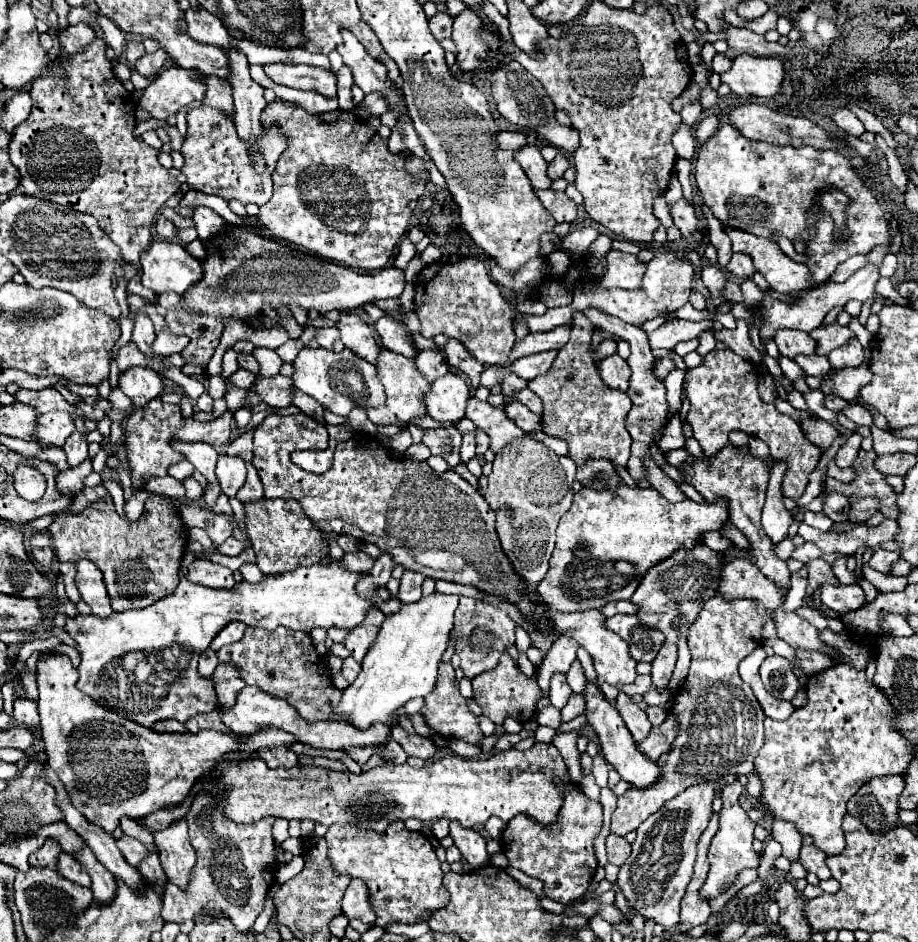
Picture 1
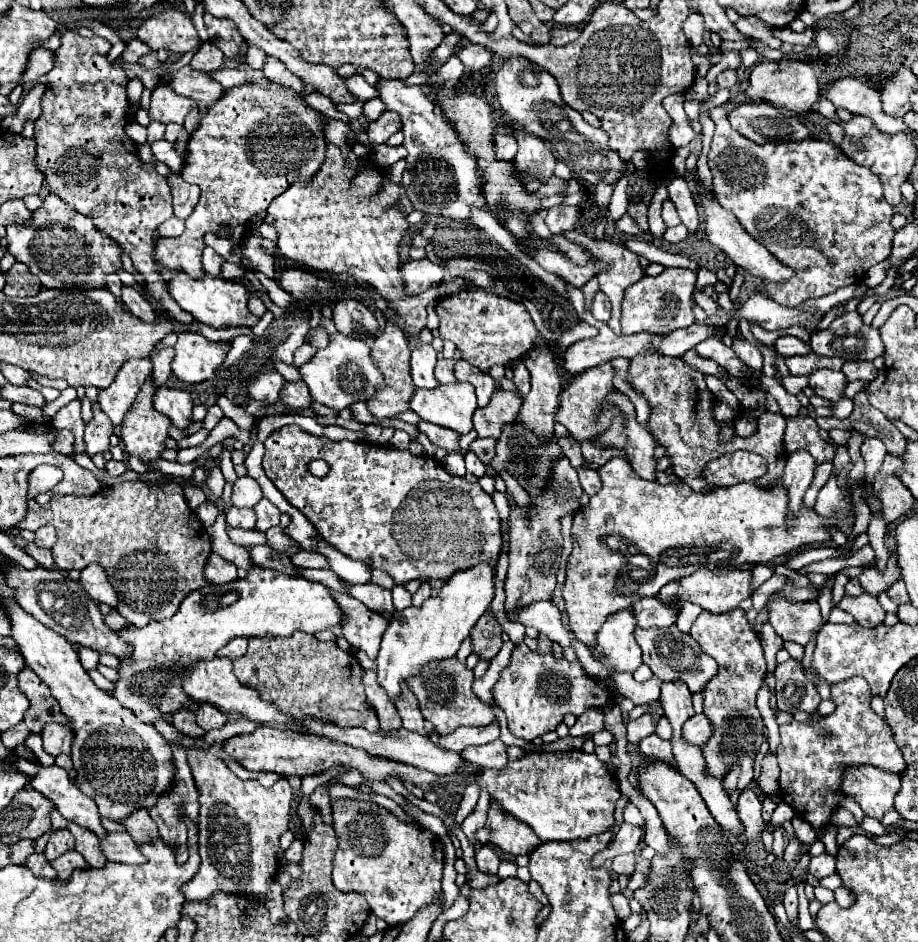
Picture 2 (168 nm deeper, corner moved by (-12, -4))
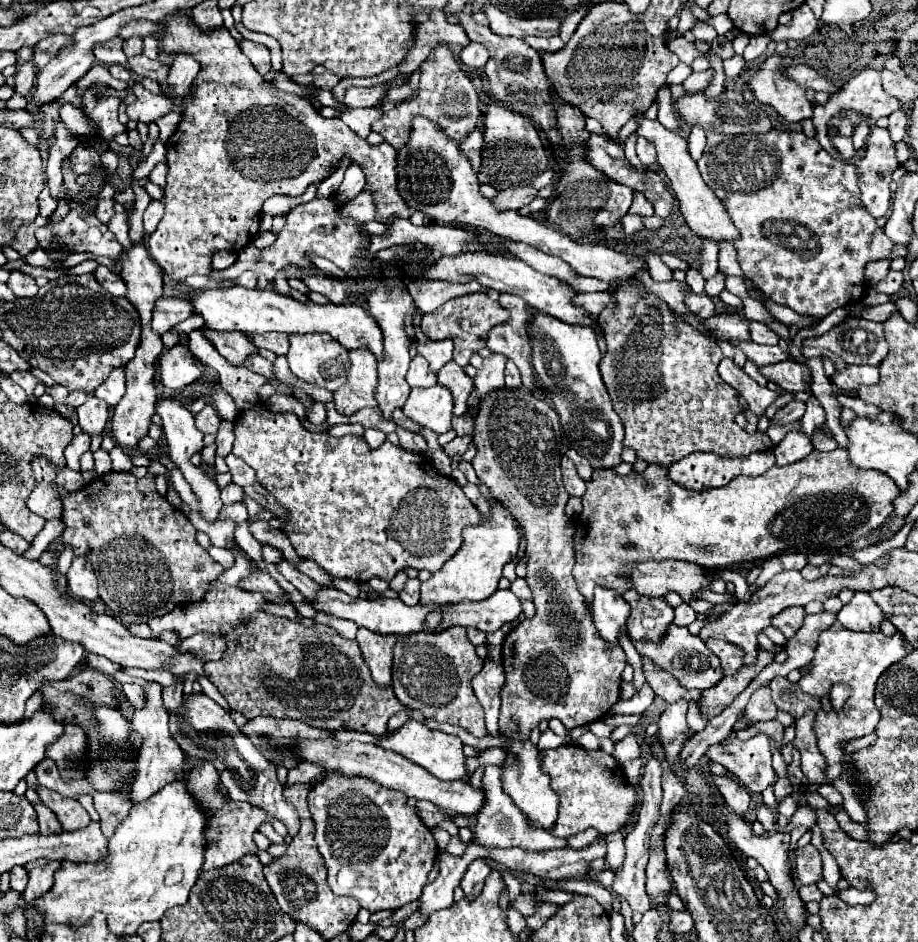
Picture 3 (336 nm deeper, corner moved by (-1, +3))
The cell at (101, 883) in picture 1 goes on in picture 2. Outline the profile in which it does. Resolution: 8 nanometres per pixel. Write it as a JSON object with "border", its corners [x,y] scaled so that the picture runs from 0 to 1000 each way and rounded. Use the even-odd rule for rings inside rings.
{"border":[[[74,874],[74,882],[83,891],[83,903],[98,916],[98,920],[109,923],[118,912],[113,910],[113,903],[109,903],[109,893],[102,884],[85,878],[83,874]]]}

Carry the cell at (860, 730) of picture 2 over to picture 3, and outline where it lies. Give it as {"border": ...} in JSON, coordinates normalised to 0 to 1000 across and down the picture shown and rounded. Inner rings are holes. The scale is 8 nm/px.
{"border":[[[910,726],[907,732],[905,732],[905,745],[907,745],[907,749],[910,749],[912,754],[916,754],[923,741],[925,741],[925,730],[918,728],[918,726]]]}

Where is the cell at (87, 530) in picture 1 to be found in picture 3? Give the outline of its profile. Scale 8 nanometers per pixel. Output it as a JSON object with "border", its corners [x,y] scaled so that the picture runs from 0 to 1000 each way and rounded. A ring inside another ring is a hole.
{"border":[[[119,501],[86,522],[69,524],[69,554],[73,563],[66,575],[80,580],[82,590],[97,592],[108,616],[108,637],[136,665],[178,654],[202,637],[219,637],[245,607],[215,577],[206,550],[171,524],[164,501],[154,510],[138,501]]]}

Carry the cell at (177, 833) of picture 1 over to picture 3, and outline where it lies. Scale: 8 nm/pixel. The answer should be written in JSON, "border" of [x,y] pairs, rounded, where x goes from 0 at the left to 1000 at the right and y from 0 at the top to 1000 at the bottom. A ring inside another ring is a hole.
{"border":[[[164,724],[156,730],[158,735],[158,749],[154,754],[147,754],[145,758],[145,773],[149,777],[154,777],[156,781],[156,792],[154,792],[154,800],[149,805],[149,824],[147,824],[147,830],[145,830],[145,851],[154,851],[154,849],[160,849],[162,845],[167,845],[171,839],[175,839],[180,832],[188,830],[188,828],[197,828],[202,826],[202,822],[197,820],[199,815],[199,809],[202,809],[202,800],[199,796],[195,794],[195,790],[186,783],[184,779],[184,756],[180,754],[178,749],[178,743],[175,743],[175,726],[171,724]]]}

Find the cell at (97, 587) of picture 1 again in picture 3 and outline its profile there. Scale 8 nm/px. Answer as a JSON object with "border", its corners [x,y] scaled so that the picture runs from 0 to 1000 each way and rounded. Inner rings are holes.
{"border":[[[90,590],[80,592],[77,603],[73,605],[73,620],[75,620],[75,628],[84,637],[93,637],[93,639],[106,637],[106,614],[101,609],[97,594],[93,594]]]}

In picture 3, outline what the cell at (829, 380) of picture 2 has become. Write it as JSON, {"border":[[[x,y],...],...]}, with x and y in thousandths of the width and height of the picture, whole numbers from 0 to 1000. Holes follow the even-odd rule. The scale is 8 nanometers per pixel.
{"border":[[[853,382],[846,386],[829,389],[827,395],[836,401],[836,406],[844,406],[855,416],[875,416],[883,410],[881,389],[864,384],[864,382]]]}

